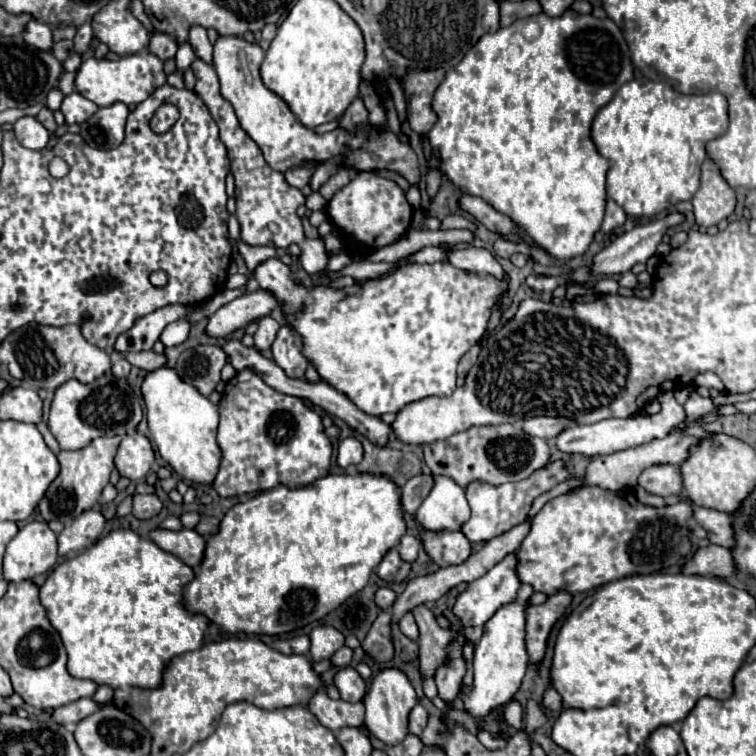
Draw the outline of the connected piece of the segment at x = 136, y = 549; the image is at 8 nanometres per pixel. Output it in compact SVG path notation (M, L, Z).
M126 529L108 533L96 545L58 565L40 587L40 601L66 647L68 673L78 679L96 681L98 685L112 685L114 689L128 685L142 689L162 687L162 675L170 659L200 649L210 625L204 615L194 615L184 607L182 589L192 579L194 571L176 555Z

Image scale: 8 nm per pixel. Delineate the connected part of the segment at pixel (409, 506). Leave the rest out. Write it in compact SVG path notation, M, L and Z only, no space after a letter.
M420 473L412 477L404 487L402 487L402 507L408 515L416 513L418 505L428 497L430 489L434 487L434 475L432 473Z

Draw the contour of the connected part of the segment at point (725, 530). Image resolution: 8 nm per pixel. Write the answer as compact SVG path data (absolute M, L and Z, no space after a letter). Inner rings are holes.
M694 507L694 519L706 529L708 541L722 547L734 545L734 531L730 529L730 515L718 509Z

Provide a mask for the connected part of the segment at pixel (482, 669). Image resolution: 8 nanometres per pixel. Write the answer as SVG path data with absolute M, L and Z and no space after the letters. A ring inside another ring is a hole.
M520 585L514 605L504 605L502 609L498 609L498 613L490 619L490 625L486 625L486 637L482 637L482 641L474 649L474 683L470 693L462 695L464 709L474 719L484 719L494 709L508 705L520 689L528 667L528 653L524 645L524 611L528 607L526 601L532 593L534 591L530 589L530 585Z

